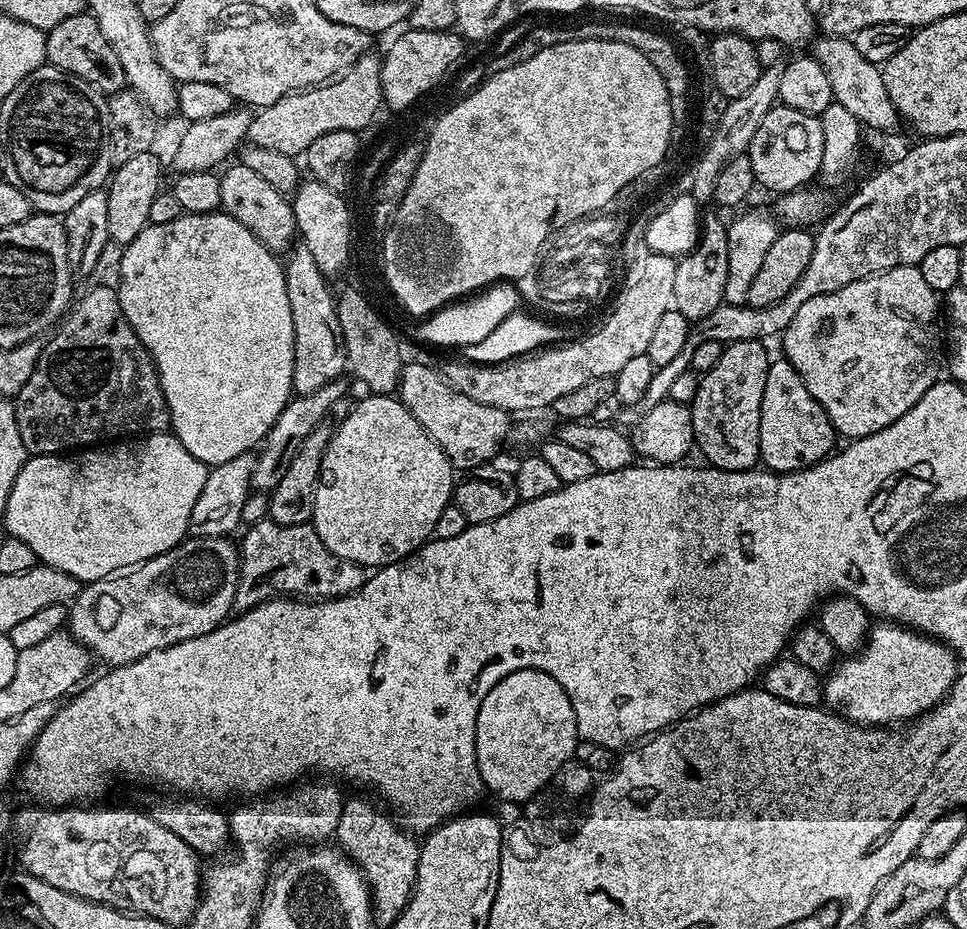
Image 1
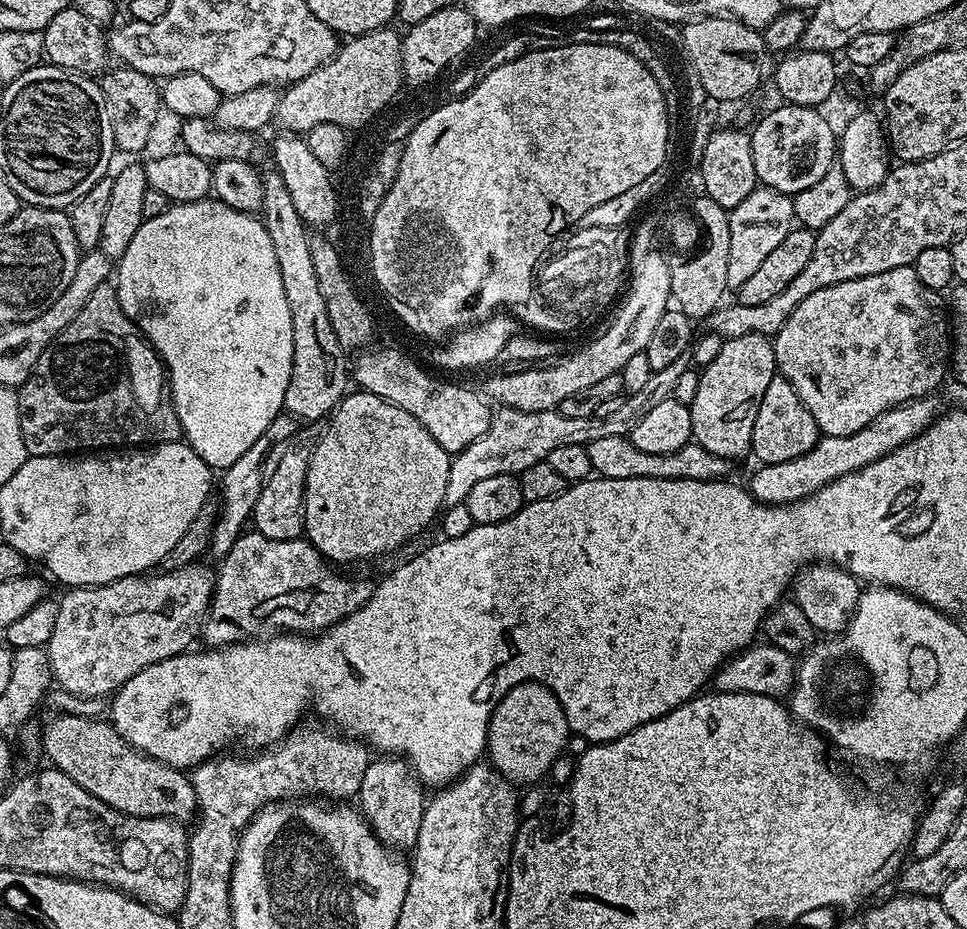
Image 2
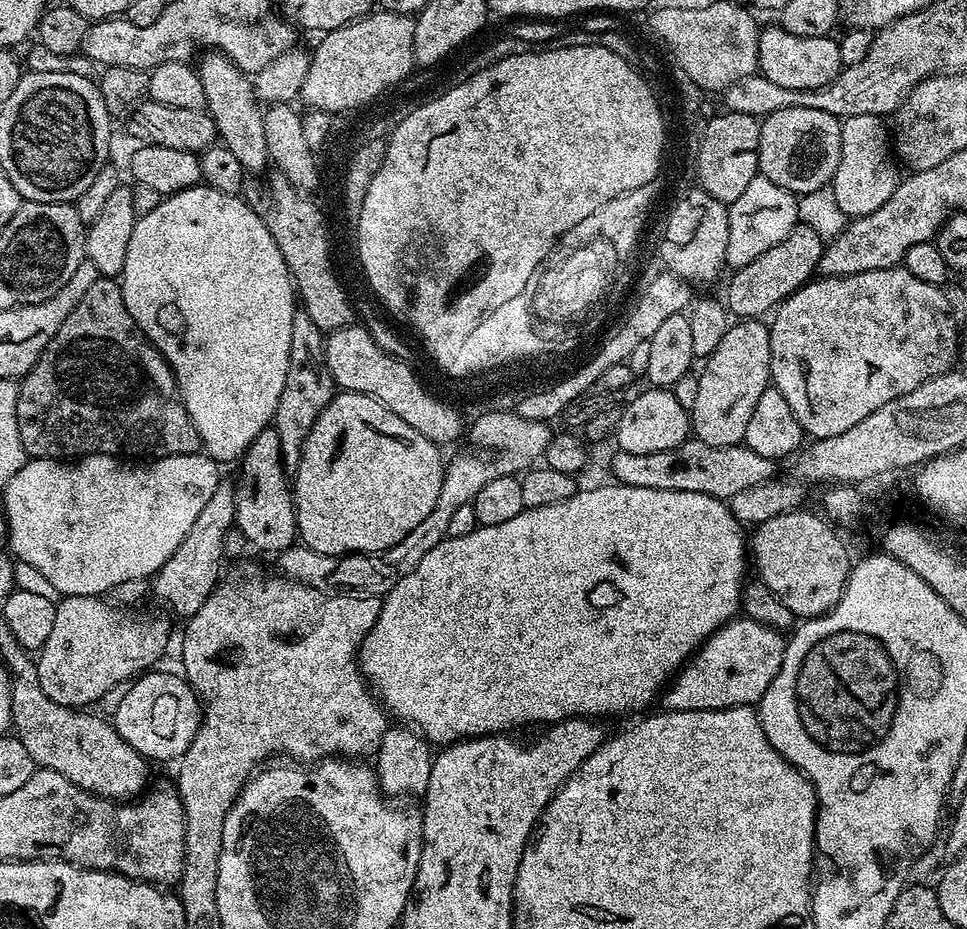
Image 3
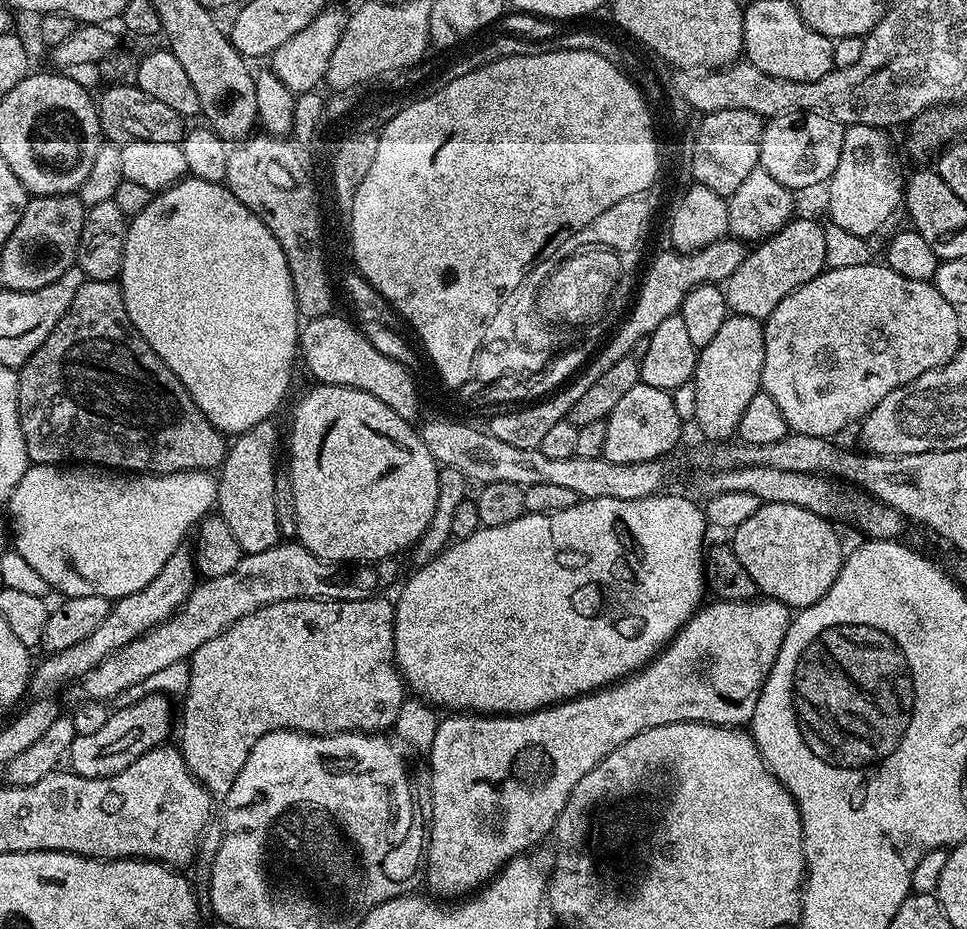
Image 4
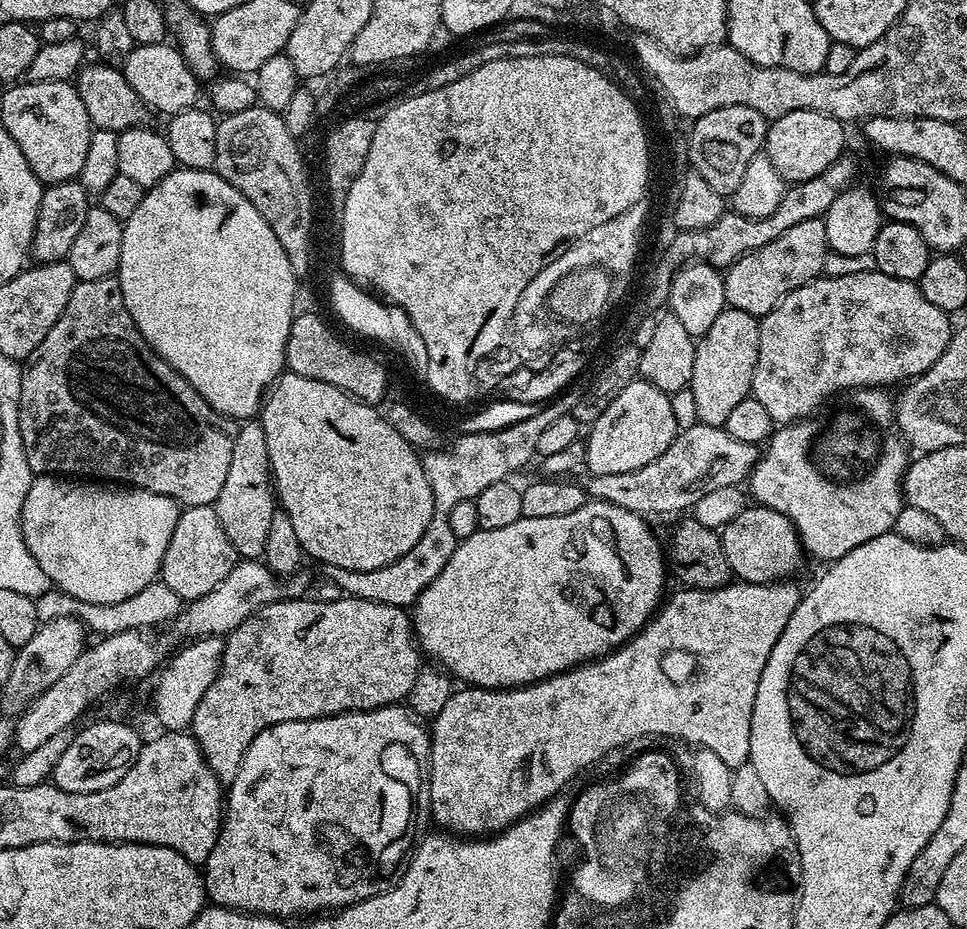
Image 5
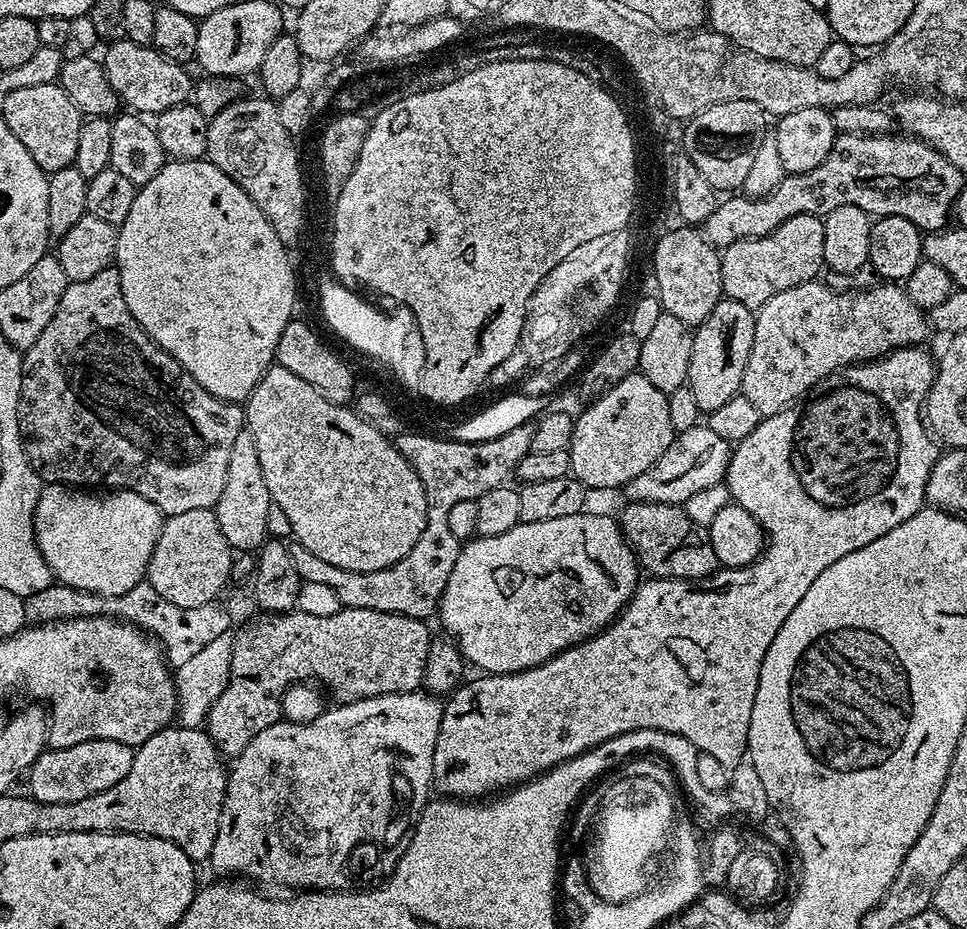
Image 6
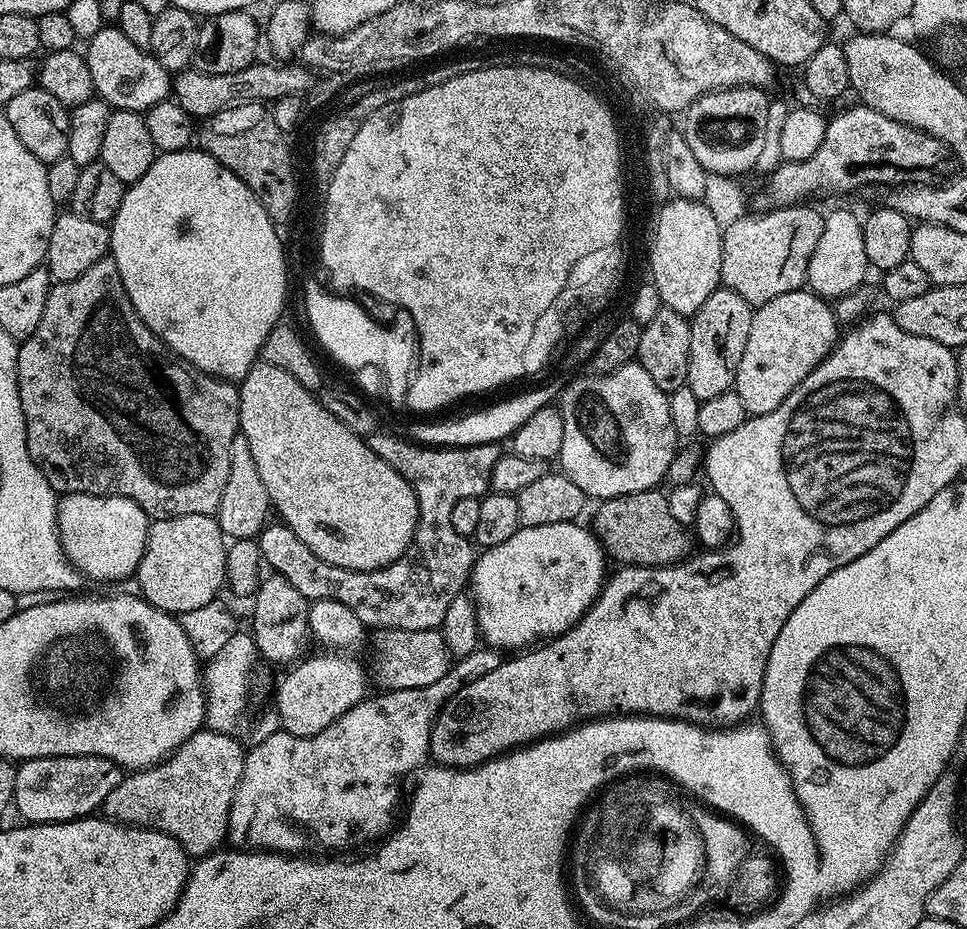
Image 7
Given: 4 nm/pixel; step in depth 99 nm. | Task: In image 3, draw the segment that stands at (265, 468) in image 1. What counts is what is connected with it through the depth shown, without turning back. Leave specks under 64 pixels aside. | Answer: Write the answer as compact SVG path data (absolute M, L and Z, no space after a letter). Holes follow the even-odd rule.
M221 482L214 490L210 502L206 502L206 507L199 512L194 526L190 526L190 534L182 538L182 546L178 546L178 550L174 550L169 560L151 577L151 595L157 596L169 608L169 613L177 612L181 618L187 618L193 616L202 602L206 602L221 579L220 563L226 560L226 534L235 522L236 489L231 483Z

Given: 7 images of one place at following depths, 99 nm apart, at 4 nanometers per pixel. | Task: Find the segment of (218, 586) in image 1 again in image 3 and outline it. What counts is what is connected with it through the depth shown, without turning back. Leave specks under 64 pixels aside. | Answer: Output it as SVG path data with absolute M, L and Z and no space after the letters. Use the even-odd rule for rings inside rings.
M65 596L56 605L56 613L54 614L54 627L50 629L50 635L46 637L46 642L39 650L35 657L36 669L38 670L38 682L42 686L42 690L46 690L46 698L53 700L55 704L61 704L67 708L83 709L85 706L95 705L106 690L111 690L118 683L132 682L137 676L155 669L156 664L164 656L164 651L168 648L168 620L167 615L164 616L135 616L135 611L125 610L123 608L112 607L107 599L100 596Z

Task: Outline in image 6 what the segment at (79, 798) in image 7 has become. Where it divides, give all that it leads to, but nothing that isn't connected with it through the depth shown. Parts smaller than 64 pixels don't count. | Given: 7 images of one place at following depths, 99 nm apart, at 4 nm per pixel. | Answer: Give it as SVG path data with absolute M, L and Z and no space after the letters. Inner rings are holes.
M87 740L78 742L78 746L49 747L26 773L27 791L38 802L78 802L78 798L90 798L90 794L98 794L126 778L133 751L133 745L118 740Z

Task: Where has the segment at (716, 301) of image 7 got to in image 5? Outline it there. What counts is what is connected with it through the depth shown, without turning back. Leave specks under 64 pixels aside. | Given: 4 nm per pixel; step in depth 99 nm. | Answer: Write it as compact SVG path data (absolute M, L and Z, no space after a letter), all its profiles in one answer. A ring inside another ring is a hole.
M724 307L722 314L698 337L698 350L694 354L694 374L690 385L700 401L698 418L701 424L723 428L730 413L752 394L754 366L758 362L760 320L746 314L746 310Z

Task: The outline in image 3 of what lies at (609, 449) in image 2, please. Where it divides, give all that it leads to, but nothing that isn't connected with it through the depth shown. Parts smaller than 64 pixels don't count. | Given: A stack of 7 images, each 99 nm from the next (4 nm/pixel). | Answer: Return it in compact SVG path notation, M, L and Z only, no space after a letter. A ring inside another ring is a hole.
M689 438L674 450L658 450L658 454L630 454L613 451L612 472L615 483L646 486L646 490L694 490L694 494L710 494L728 502L734 494L758 486L777 475L777 461L754 454L743 443L734 446L706 446L706 442Z

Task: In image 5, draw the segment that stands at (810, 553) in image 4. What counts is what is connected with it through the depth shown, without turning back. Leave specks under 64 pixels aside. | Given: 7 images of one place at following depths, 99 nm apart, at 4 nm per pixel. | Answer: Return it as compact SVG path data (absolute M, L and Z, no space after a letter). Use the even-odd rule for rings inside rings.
M746 506L734 522L730 522L720 532L722 550L726 554L726 562L730 566L733 577L737 581L745 584L771 584L773 582L784 582L800 568L800 563L806 560L804 545L800 542L800 535L796 532L796 527L780 512L773 508L763 506Z

